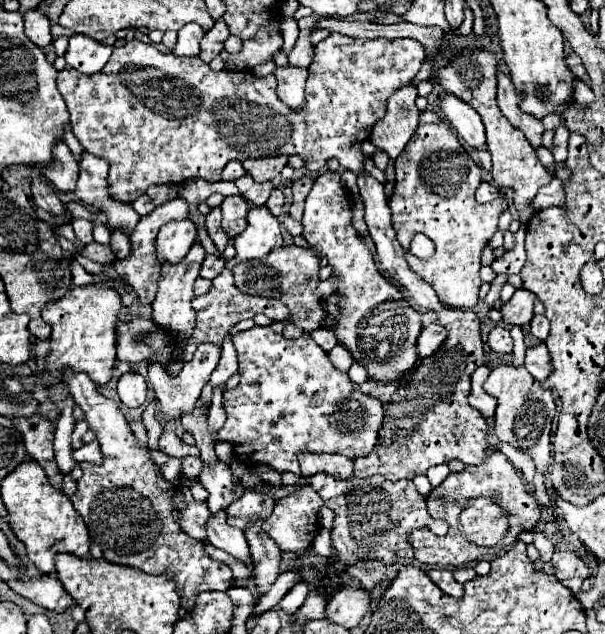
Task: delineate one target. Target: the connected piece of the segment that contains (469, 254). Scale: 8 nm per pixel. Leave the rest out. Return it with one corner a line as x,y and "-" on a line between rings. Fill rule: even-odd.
425,110
419,116
419,126
413,134
413,138
407,142
407,148
397,158
397,180
395,190
389,200
391,216
393,216
393,228
397,232
399,244
407,250
407,262
413,272
417,272
425,282
429,282
435,290
439,300
449,308
473,308
477,306
481,278
481,252
487,246
487,242
497,232
497,220
503,210
509,208
507,200
497,200
489,204
479,204
475,200
475,190
481,184
481,168
471,160
471,156
465,152
465,148
459,142
459,136
451,130
447,122
443,122
435,112
-
415,234
425,234
435,244
435,254
427,260
421,260
409,252
409,244

